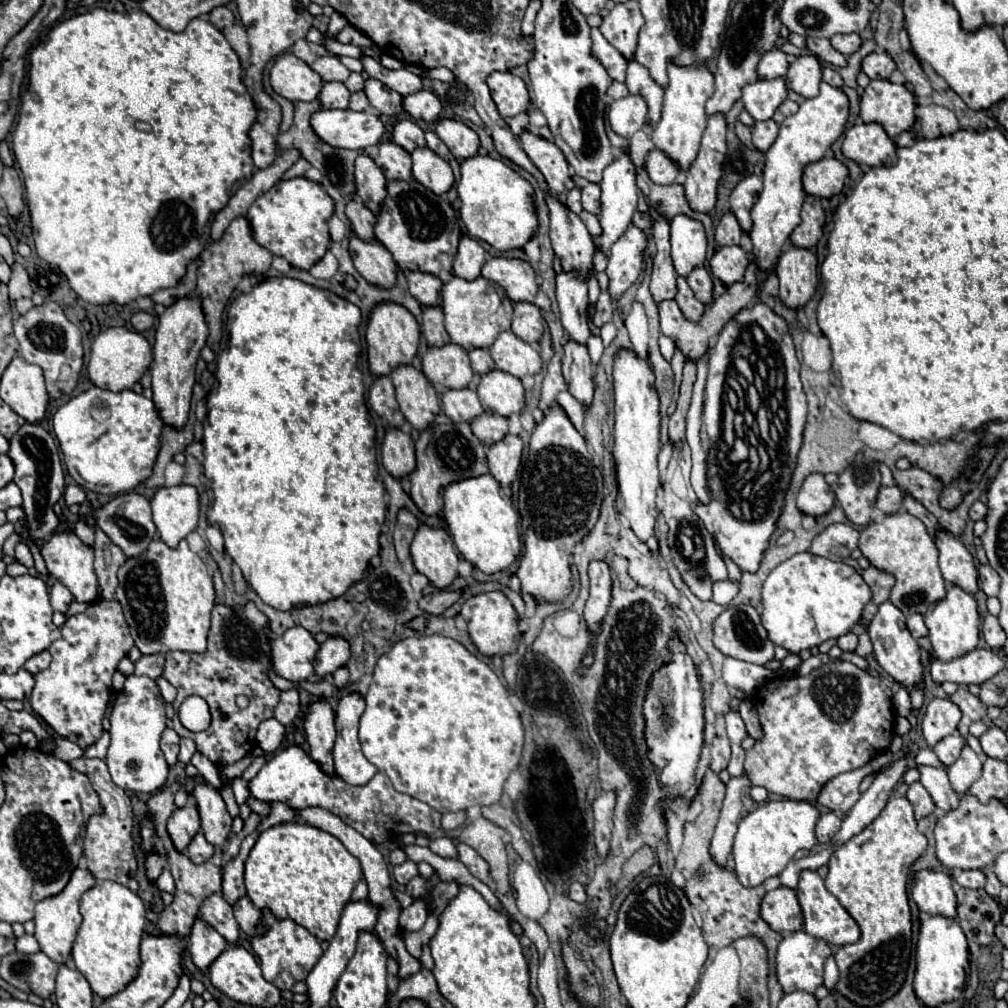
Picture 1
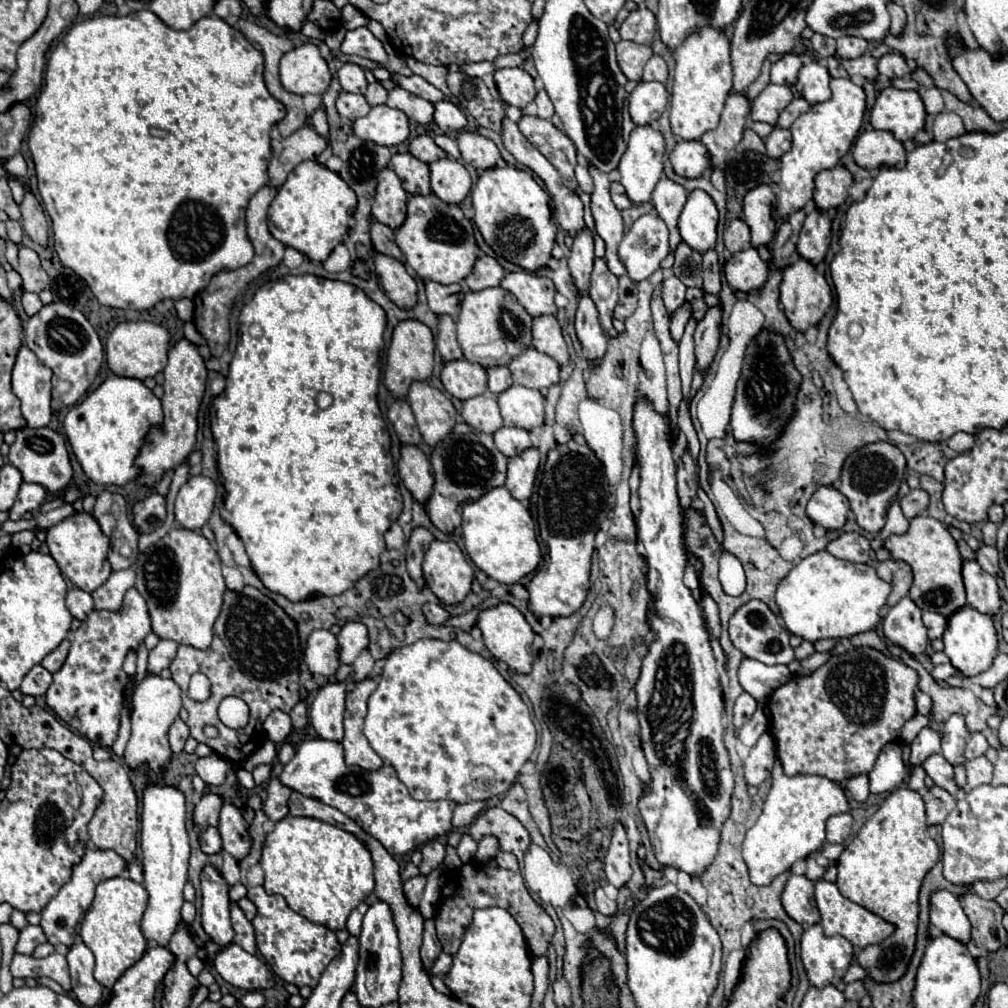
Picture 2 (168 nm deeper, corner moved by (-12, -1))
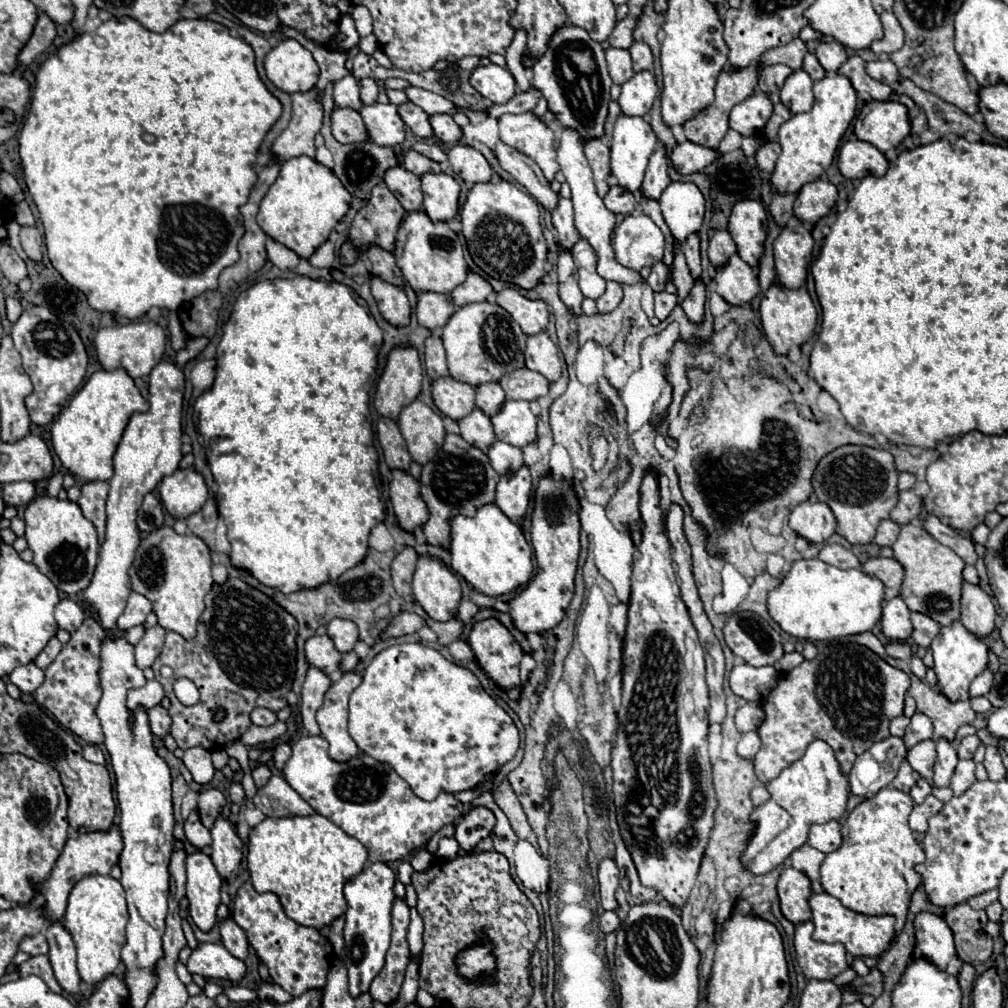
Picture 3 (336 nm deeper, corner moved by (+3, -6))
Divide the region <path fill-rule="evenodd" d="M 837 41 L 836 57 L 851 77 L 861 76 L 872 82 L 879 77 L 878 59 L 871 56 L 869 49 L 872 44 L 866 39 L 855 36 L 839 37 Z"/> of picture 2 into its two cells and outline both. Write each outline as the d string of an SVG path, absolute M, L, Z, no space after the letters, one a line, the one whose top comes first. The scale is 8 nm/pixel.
M855 36L839 37L837 41L837 54L836 57L841 59L855 59L860 55L864 55L871 49L872 44L867 42L866 39Z
M869 51L860 55L859 58L841 59L840 62L851 77L857 75L872 82L877 81L879 77L878 59L871 56Z

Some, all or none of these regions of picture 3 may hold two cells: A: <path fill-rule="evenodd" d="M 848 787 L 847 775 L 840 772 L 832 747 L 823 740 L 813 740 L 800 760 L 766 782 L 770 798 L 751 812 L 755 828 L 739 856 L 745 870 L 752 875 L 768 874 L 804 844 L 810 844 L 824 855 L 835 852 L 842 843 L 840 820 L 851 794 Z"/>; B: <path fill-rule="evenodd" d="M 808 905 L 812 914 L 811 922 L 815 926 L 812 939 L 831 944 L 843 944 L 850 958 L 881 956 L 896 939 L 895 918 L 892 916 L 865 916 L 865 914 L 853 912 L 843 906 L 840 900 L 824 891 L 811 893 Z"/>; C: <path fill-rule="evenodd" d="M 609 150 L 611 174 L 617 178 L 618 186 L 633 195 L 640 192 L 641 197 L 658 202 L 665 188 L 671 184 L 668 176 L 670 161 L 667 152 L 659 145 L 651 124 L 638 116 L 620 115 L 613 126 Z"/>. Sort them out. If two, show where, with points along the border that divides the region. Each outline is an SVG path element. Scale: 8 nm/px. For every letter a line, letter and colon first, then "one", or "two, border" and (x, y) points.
A: two, border (839, 821), (832, 818), (823, 823), (816, 822), (808, 830), (807, 843)
B: one
C: two, border (658, 144), (649, 156), (639, 191)

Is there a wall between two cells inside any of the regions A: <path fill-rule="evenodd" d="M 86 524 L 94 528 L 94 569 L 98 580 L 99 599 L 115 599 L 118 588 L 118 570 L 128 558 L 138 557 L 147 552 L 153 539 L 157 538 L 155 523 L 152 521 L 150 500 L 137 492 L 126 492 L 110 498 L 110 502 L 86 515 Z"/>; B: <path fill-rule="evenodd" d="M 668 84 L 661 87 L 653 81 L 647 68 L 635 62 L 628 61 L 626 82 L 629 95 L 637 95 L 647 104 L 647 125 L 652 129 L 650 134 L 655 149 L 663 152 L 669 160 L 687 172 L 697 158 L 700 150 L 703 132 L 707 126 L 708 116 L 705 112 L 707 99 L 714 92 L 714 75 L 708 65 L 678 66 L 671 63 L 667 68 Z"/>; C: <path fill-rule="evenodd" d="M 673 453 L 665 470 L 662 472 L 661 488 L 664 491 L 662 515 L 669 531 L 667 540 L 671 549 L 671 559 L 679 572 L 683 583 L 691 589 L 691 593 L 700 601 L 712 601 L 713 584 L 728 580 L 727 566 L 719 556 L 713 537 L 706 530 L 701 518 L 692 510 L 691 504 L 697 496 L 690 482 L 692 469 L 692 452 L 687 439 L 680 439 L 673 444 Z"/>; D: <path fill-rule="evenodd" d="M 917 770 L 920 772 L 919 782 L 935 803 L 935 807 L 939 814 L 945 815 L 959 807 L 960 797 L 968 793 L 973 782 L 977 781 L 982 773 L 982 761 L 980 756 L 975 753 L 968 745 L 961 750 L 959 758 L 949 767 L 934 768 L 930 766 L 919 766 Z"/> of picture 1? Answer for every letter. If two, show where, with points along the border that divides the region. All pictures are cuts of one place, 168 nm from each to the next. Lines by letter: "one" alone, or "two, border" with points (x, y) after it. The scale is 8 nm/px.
A: two, border (94, 529), (99, 528), (127, 558)
B: two, border (664, 87), (660, 117), (653, 129)
C: one
D: two, border (946, 767), (950, 786), (960, 796)

